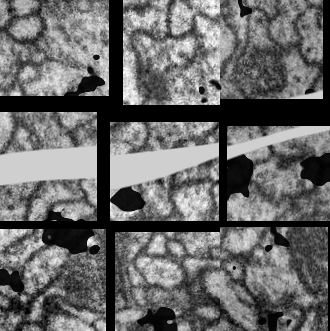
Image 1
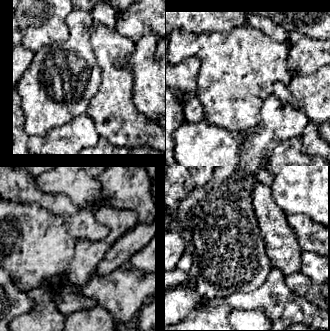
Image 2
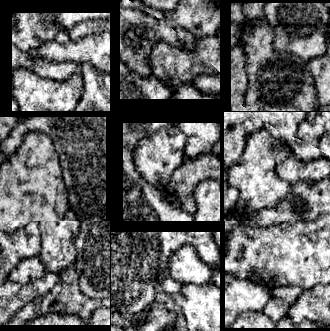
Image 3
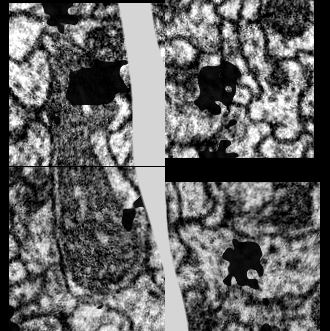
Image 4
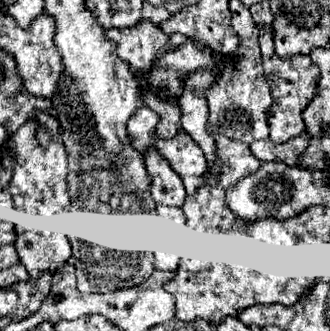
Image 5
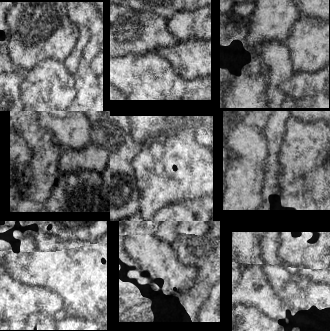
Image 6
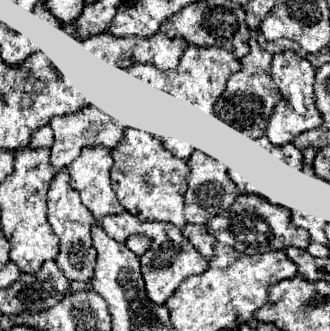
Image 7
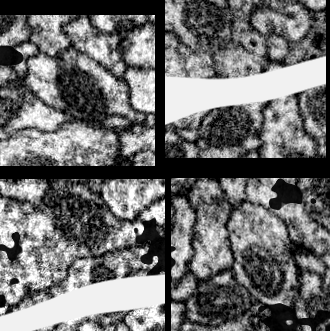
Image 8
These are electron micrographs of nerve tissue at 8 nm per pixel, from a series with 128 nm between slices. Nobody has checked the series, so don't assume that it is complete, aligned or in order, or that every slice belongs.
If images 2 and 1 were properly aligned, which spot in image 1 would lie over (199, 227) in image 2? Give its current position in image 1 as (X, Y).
(135, 252)

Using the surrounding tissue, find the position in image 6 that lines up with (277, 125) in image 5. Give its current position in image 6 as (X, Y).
(75, 127)

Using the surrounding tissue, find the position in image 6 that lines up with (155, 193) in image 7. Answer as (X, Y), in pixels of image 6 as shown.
(167, 182)

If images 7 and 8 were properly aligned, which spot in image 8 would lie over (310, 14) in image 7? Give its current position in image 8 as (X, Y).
(296, 4)

